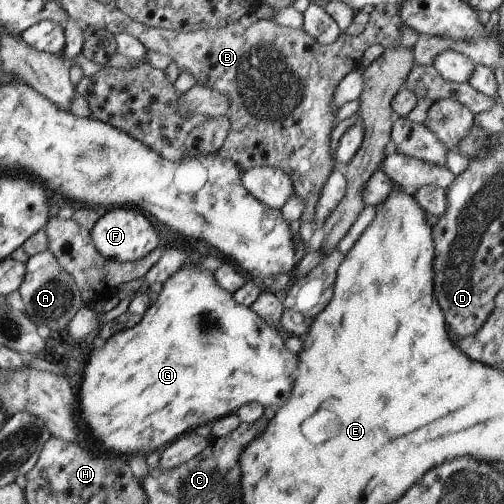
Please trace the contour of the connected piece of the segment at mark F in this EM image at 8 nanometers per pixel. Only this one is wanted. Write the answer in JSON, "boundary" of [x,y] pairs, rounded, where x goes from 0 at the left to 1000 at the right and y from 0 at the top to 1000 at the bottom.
{"boundary":[[[260,411],[212,413],[181,450],[179,470],[188,496],[210,514],[232,520],[264,520],[296,504],[312,488],[315,472],[292,433]]]}

